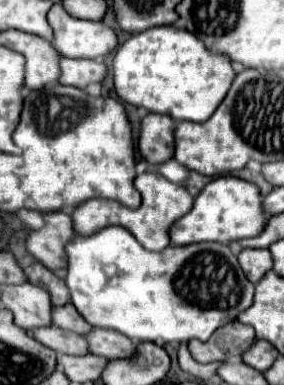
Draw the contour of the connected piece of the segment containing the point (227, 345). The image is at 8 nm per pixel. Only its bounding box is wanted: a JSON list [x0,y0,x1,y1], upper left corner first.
[188,320,256,362]

